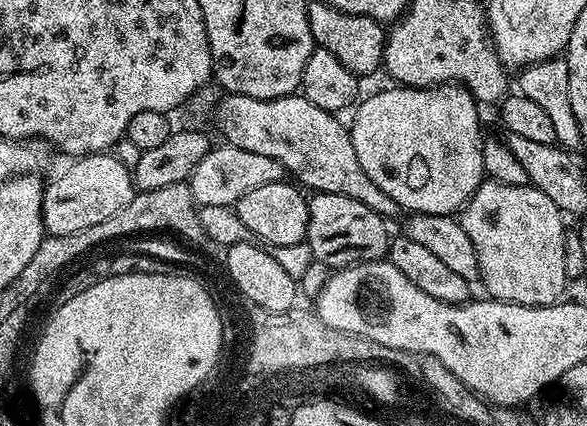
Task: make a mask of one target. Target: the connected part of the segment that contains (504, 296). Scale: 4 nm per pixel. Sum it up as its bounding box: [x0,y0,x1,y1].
[458,178,569,306]

